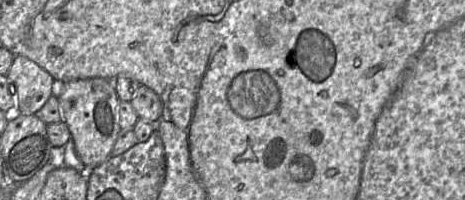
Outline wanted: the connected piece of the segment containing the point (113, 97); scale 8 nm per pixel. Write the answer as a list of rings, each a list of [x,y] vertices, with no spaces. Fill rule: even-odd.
[[[88,78],[72,80],[61,85],[56,95],[62,113],[74,141],[76,153],[88,170],[105,162],[110,156],[120,132],[119,98],[113,80]]]

